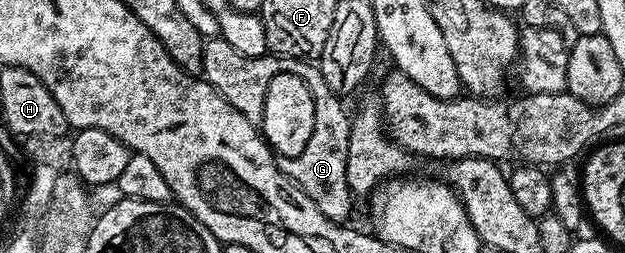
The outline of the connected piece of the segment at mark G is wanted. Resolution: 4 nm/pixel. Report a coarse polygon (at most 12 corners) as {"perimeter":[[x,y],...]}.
{"perimeter":[[223,38],[203,43],[201,70],[252,123],[281,71],[303,77],[315,129],[281,172],[344,224],[351,115],[313,61],[252,59]]}

